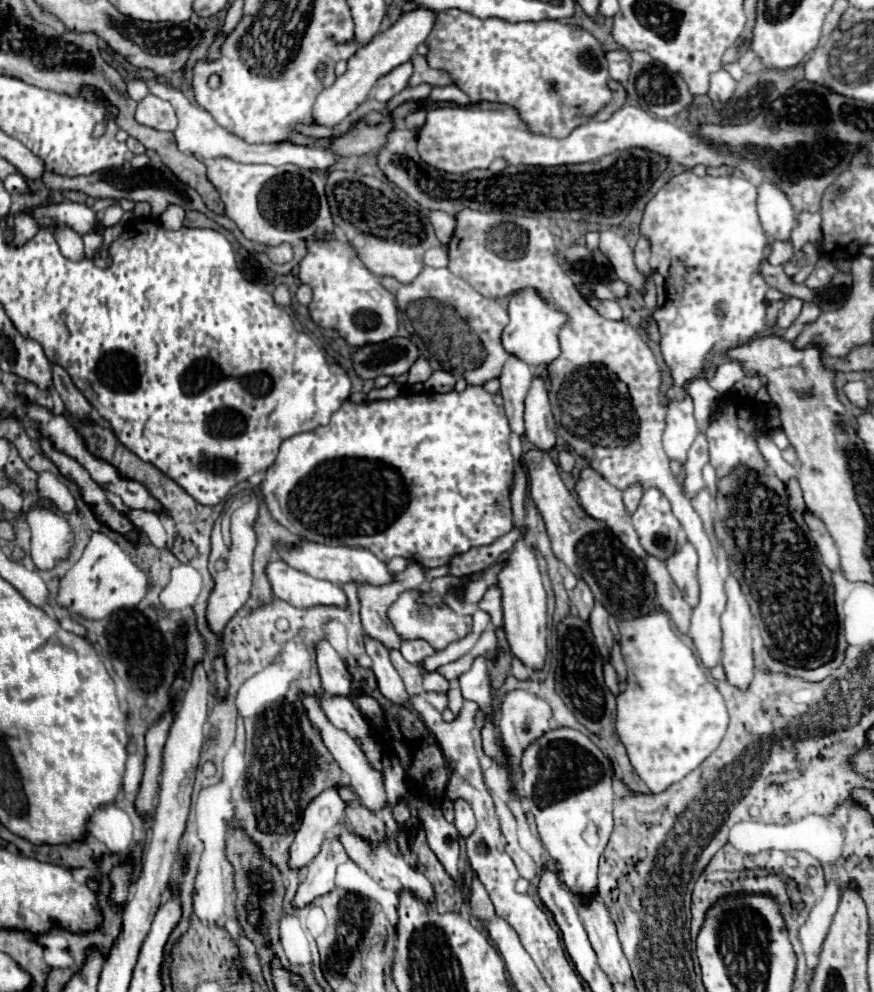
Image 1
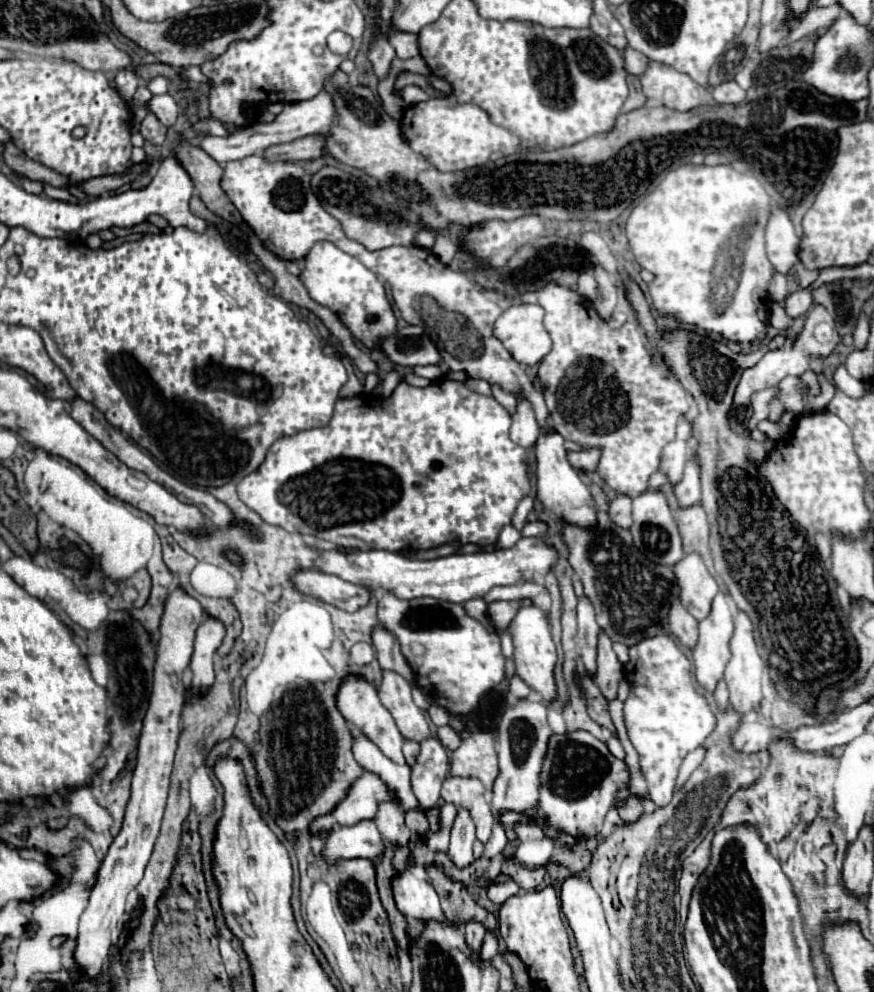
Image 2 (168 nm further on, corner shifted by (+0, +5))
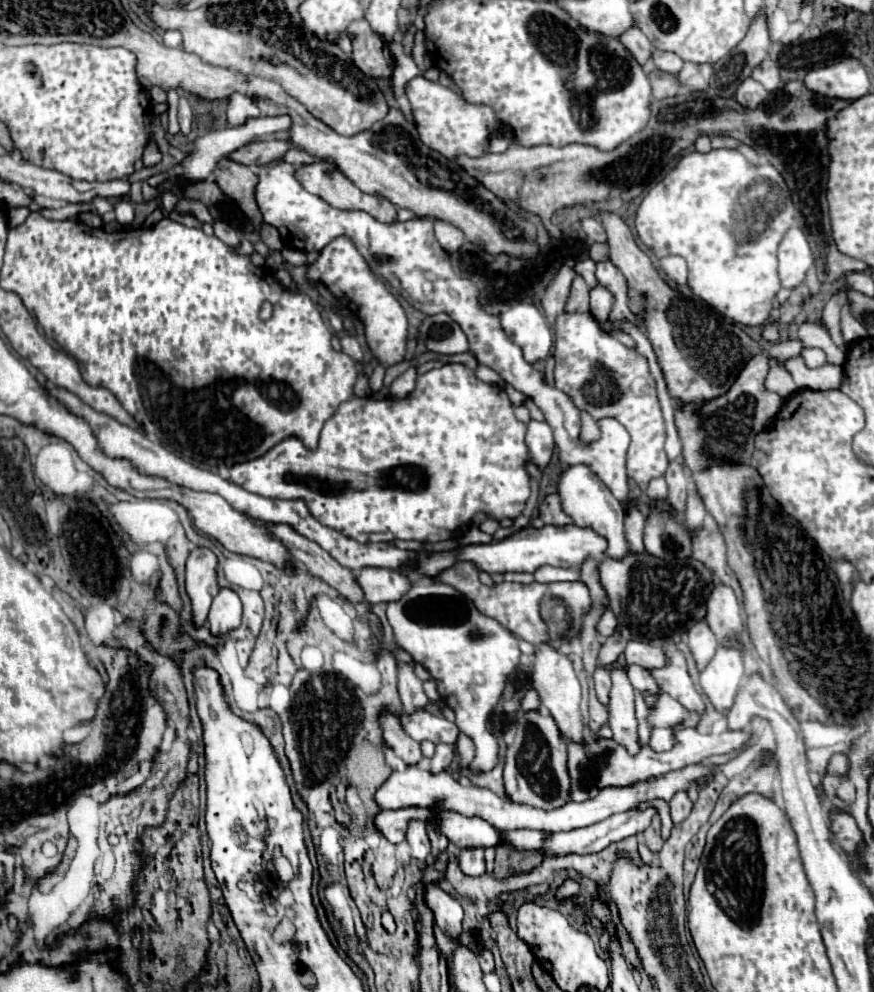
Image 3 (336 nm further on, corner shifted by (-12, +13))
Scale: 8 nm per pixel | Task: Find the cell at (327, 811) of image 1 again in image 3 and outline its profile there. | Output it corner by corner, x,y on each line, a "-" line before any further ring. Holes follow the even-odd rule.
408,765
404,771
392,771
392,775
384,781
384,785
378,787
378,791
374,795
374,801
378,803
380,809
404,809
404,807
430,807
430,803
434,803
434,799
446,799
446,807
450,811
456,811
456,813
466,815
466,817
474,817
474,815
482,817
498,829
506,829
506,831
510,831
510,829
572,831
572,829
594,825
594,823
598,823
598,821
602,821
602,819
606,819
614,813
628,811
640,801
648,801
648,799
654,799
654,797
670,801
670,797
676,791
686,791
692,781
702,785
710,779
712,779
712,769
690,765
682,771
672,771
664,777
650,779
650,781
644,781
644,783
636,783
636,785
630,785
630,787
608,787
608,789
602,789
598,793
598,797
594,797
590,801
582,801
582,803
568,801
558,809
546,811
546,809
536,809
536,807
526,805
526,803
512,801
510,797
504,797
504,795
496,795
490,789
482,789
482,787
476,787
476,785
464,787
458,781
454,781
448,771
444,771
442,775
430,775
430,771
424,771
416,765

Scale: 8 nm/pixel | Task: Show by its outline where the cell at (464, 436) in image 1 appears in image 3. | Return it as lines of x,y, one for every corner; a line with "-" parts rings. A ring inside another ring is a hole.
444,365
440,369
432,369
424,375
418,375
416,381
416,389
404,397
404,399
394,399
394,397
386,397
386,399
374,399
374,397
352,397
346,403
342,403
338,407
338,411
326,421
322,433
320,433
320,441
316,449
308,449
298,437
288,437
284,441
280,441
276,447
272,447
266,455
254,459
254,461
246,461
240,465
234,465
230,469
232,473
232,481
236,485
240,485
242,489
262,495
266,499
282,499
282,501
290,501
290,499
302,499
308,507
308,511
322,523
328,527
334,527
336,531
360,541
360,543
378,543
378,541
396,541
396,539
416,539
422,543
436,543
436,541
444,541
450,539
454,533
458,533
462,527
466,527
470,523
470,519
476,513
484,513
496,521
502,519
516,519
528,497
530,497
530,475
526,471
526,463
530,461
528,455
528,447
524,443
524,435
526,435
526,423
518,421
514,415
514,407
506,395
506,391
498,385
488,385
480,379
474,377
472,369
464,367
464,365

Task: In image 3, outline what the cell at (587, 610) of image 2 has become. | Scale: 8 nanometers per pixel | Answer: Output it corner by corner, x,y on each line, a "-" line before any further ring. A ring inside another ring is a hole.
598,665
596,667
596,673
594,673
594,685
596,685
596,695
598,695
598,699
606,705
608,703
608,691
610,691
610,673
602,667
602,665

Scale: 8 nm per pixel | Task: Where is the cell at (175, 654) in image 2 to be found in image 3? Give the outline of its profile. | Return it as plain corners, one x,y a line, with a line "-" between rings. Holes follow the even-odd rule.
192,549
190,551
190,557
186,561
186,593
190,597
190,603
192,603
192,625
194,627
204,627
206,623
206,617
208,617
208,609
210,609
210,603
212,599
218,595
218,583
216,583
216,557
210,549

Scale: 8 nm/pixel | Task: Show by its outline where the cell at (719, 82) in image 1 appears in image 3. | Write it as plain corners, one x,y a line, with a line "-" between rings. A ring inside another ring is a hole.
752,77
744,79
736,91
736,101
742,103
744,107
758,107
758,103
762,103
766,99
768,91
758,83
754,81

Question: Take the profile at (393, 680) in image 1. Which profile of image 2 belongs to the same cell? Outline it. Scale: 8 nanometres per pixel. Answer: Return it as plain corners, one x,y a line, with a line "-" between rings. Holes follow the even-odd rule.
384,671
384,679
380,685
382,705
390,711
396,721
400,735
408,741
422,743
430,737
430,725
422,711
412,701
410,685
394,671

